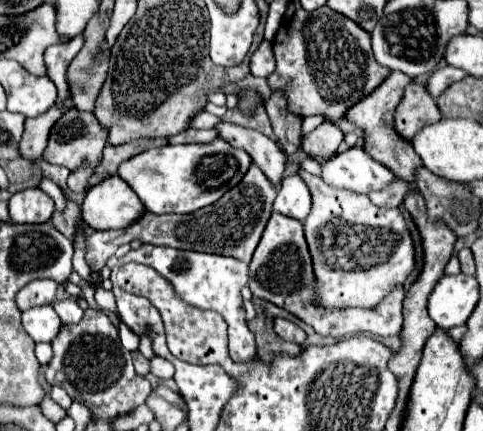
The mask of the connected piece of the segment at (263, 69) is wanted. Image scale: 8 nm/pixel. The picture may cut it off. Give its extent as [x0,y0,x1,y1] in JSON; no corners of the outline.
[250,39,276,77]

